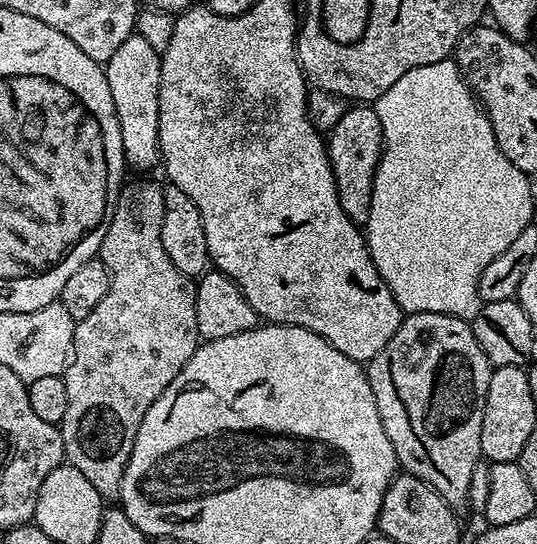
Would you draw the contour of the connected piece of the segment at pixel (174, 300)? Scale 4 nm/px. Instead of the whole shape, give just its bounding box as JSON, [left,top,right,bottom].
[58,177,202,500]

